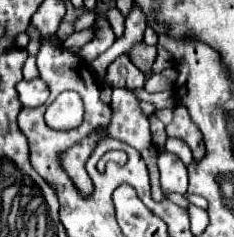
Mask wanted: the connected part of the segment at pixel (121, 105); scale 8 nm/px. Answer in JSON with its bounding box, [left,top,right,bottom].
[106,90,164,200]

